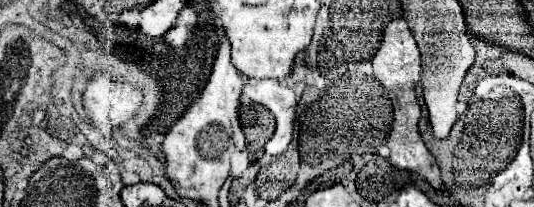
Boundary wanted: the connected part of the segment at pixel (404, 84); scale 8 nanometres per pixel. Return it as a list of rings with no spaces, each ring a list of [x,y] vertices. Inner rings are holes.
[[[398,17],[390,21],[382,33],[382,43],[372,57],[372,67],[374,67],[374,77],[382,83],[382,91],[392,91],[394,101],[392,101],[392,131],[388,137],[388,147],[390,147],[390,163],[396,169],[406,169],[422,175],[436,191],[442,187],[440,179],[440,169],[436,165],[436,159],[432,153],[426,149],[420,133],[418,133],[418,119],[420,119],[420,107],[414,95],[414,85],[420,81],[420,53],[416,47],[416,41],[412,37],[412,31],[408,29],[408,23],[404,17]]]

